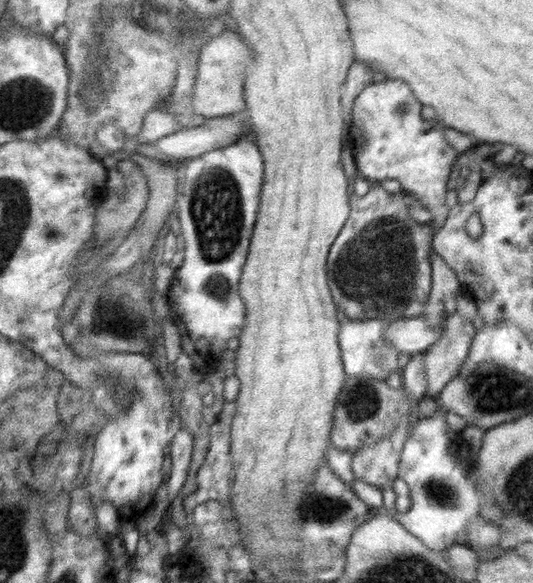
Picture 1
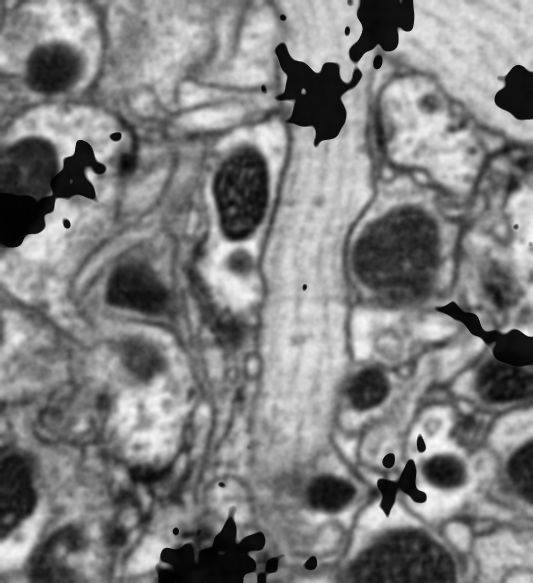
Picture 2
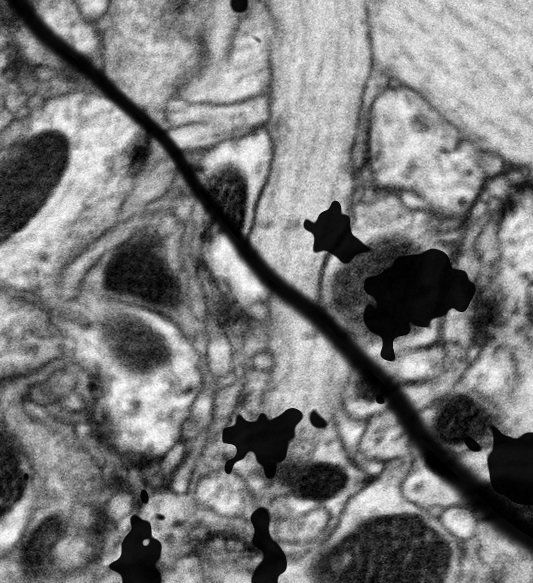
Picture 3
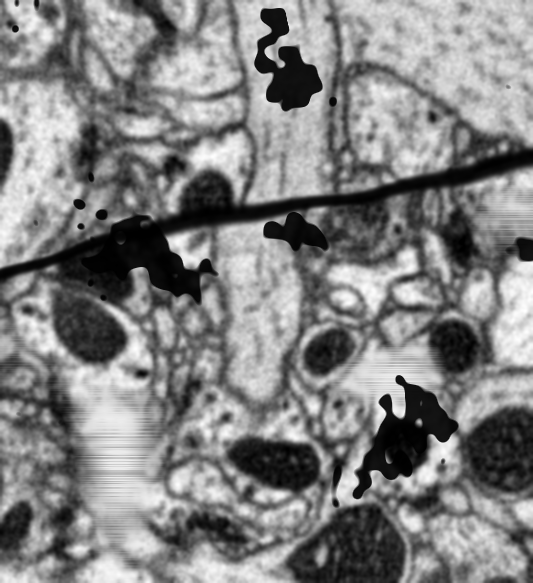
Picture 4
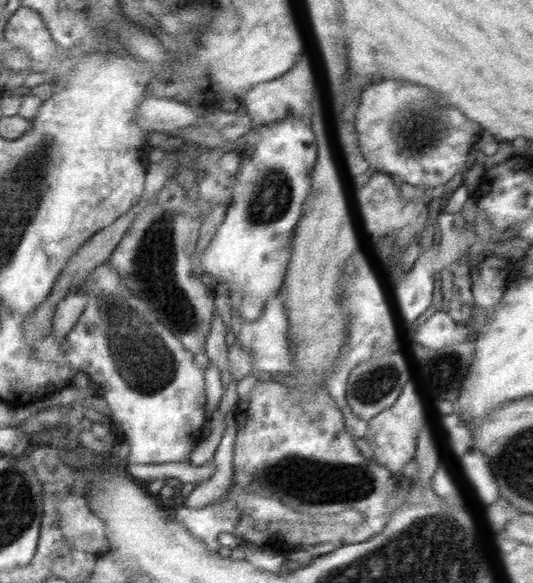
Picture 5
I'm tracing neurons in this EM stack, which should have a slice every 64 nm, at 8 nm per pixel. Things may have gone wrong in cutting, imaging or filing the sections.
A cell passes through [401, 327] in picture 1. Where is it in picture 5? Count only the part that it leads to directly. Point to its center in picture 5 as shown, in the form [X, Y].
[438, 331]

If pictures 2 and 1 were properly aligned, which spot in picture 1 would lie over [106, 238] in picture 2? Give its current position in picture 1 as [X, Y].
[85, 270]

